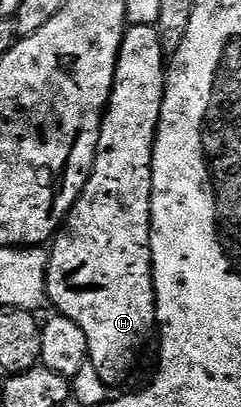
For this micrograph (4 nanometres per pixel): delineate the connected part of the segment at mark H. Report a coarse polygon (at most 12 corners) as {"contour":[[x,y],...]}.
{"contour":[[158,26],[123,32],[47,296],[119,387],[157,327]]}

